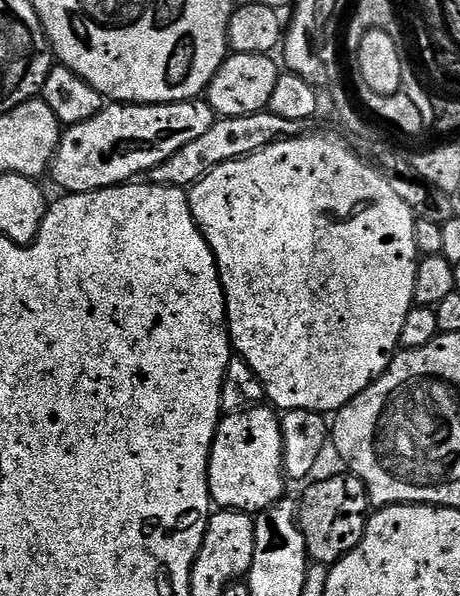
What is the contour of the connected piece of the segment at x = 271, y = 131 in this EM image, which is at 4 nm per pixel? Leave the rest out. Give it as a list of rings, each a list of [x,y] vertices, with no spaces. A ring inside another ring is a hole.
[[[271,110],[258,111],[245,117],[219,117],[202,137],[196,137],[173,153],[161,165],[154,167],[149,173],[150,182],[166,187],[182,187],[190,189],[197,181],[201,181],[212,169],[222,163],[234,159],[244,159],[247,155],[257,153],[269,145],[279,143],[283,139],[296,139],[312,130],[312,120],[285,121],[285,117],[277,117]]]

